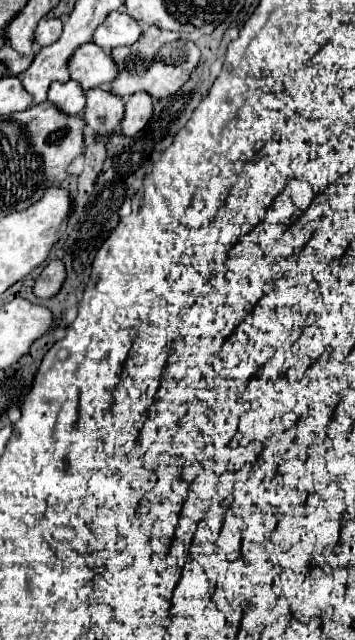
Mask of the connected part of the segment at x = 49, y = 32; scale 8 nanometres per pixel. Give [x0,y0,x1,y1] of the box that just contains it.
[34,18,62,46]

